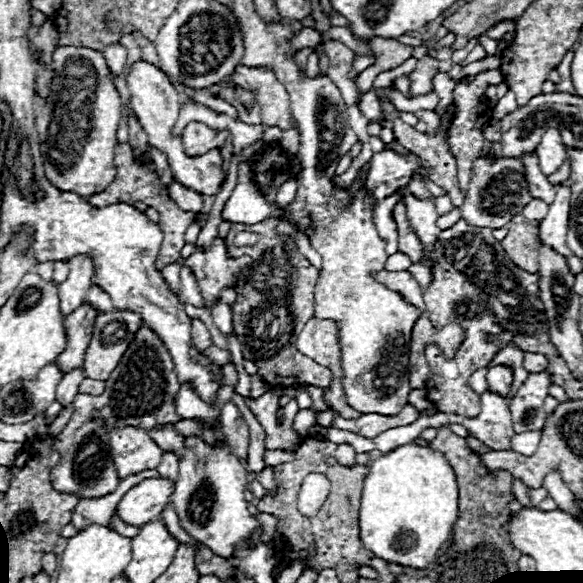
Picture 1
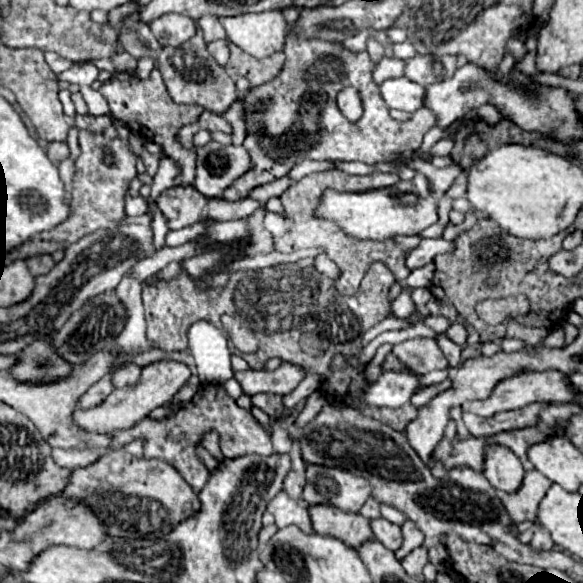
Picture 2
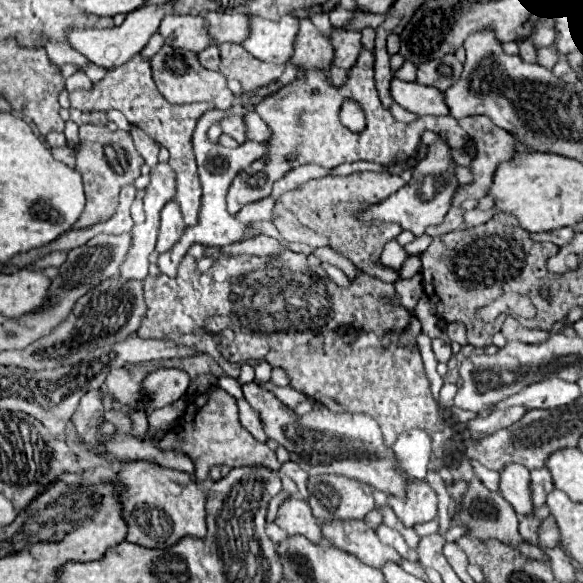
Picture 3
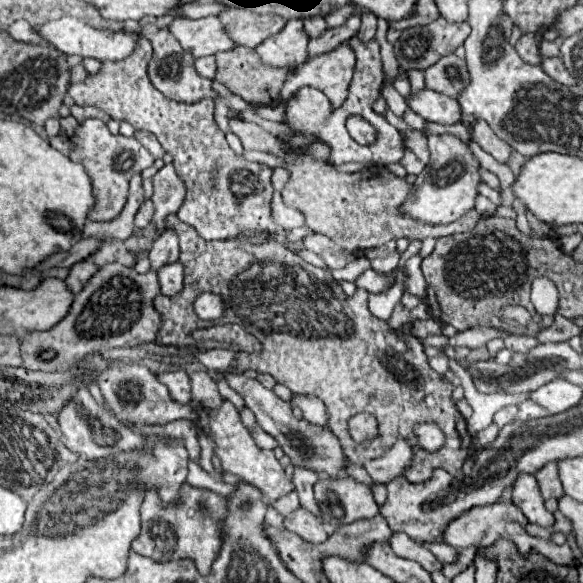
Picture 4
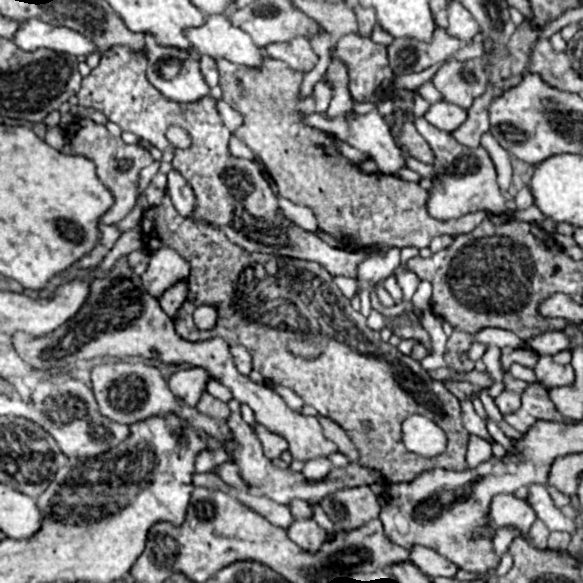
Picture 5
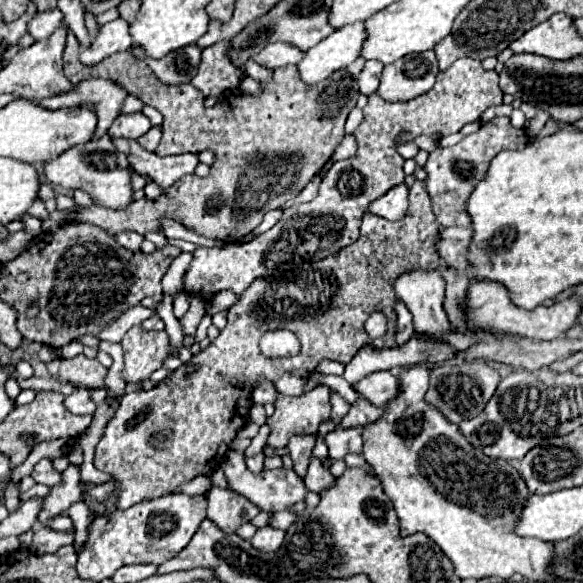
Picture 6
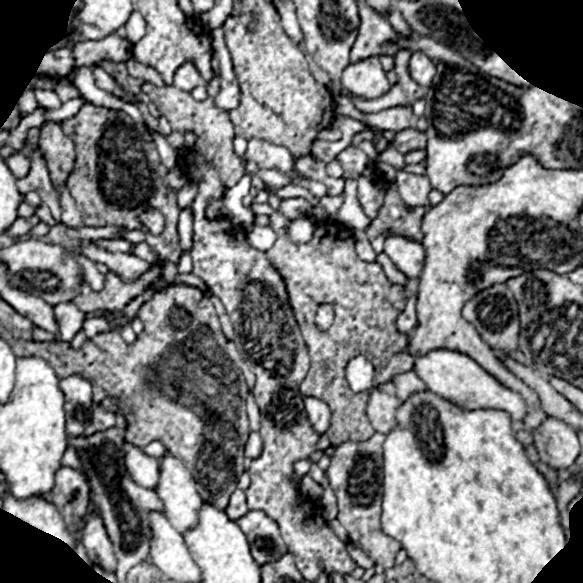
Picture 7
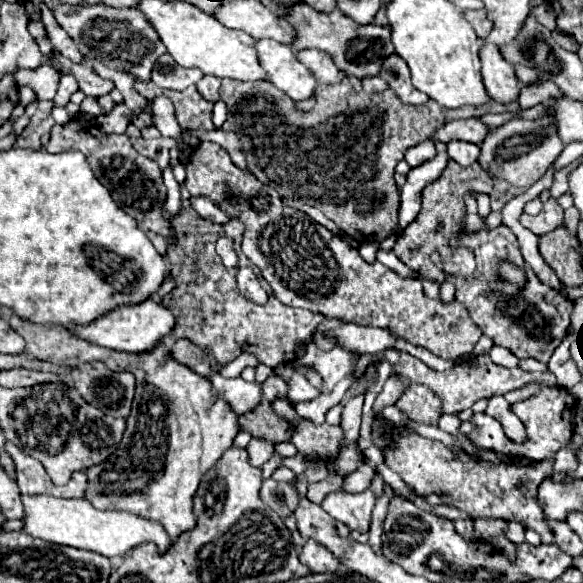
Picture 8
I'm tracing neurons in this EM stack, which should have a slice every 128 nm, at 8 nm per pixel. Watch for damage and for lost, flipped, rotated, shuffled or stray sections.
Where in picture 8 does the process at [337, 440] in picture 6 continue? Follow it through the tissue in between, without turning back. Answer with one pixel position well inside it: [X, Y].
[260, 452]

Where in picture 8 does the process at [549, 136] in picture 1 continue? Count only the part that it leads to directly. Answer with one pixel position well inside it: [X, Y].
[289, 75]

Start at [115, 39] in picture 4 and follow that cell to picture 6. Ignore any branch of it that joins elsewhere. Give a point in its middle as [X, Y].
[557, 40]

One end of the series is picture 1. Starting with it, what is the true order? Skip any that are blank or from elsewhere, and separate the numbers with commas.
1, 2, 3, 4, 5, 6, 7, 8

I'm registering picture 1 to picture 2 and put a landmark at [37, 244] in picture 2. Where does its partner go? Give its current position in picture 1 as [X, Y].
[325, 35]

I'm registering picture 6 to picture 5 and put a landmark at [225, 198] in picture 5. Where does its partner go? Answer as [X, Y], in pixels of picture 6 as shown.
[357, 198]

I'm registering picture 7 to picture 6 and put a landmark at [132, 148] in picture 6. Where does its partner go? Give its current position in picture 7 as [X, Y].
[79, 316]

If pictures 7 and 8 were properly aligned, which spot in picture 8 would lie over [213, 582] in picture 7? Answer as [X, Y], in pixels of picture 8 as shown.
[186, 10]

